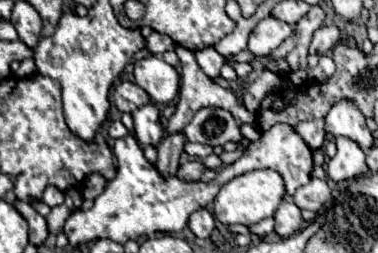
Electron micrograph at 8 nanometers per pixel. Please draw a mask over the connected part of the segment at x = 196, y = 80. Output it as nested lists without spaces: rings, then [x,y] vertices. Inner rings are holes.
[[[176,47],[176,55],[180,57],[180,63],[182,63],[182,75],[180,75],[182,79],[180,79],[180,99],[178,99],[178,103],[176,103],[176,113],[168,119],[168,125],[166,125],[166,133],[168,133],[168,135],[174,135],[176,131],[184,131],[184,127],[190,123],[190,119],[194,117],[194,113],[196,113],[198,109],[202,109],[202,107],[222,107],[222,109],[228,109],[228,111],[236,117],[236,121],[238,121],[240,125],[242,125],[242,123],[252,123],[252,121],[256,121],[256,117],[254,117],[252,113],[248,113],[246,107],[242,107],[242,105],[236,101],[236,97],[234,97],[232,91],[228,91],[228,89],[224,89],[222,85],[218,85],[216,81],[212,81],[212,79],[200,69],[200,65],[196,63],[192,51],[188,51],[188,49],[184,49],[184,47]]]

